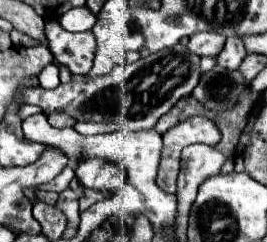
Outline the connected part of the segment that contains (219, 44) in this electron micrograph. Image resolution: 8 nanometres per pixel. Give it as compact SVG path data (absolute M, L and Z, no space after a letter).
M195 33L189 39L189 51L199 53L199 57L215 57L221 53L225 45L225 37L219 33Z

